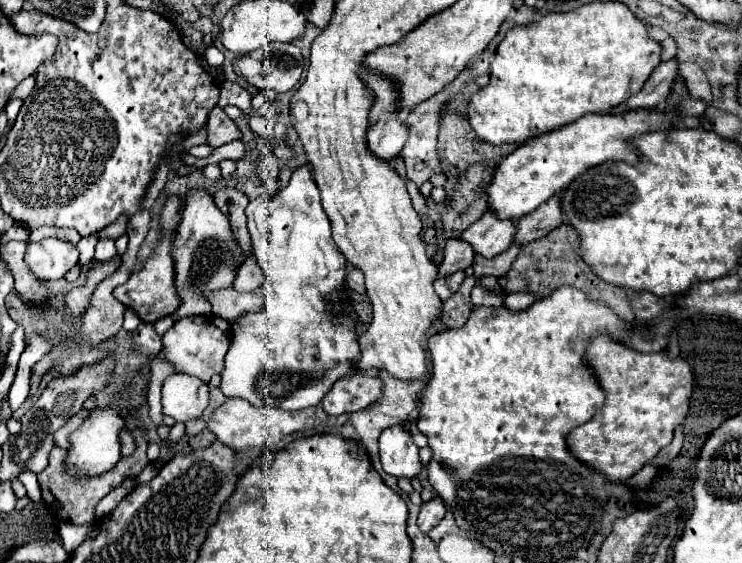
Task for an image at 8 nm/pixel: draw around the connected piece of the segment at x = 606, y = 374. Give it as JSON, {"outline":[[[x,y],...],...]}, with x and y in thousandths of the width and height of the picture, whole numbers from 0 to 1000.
{"outline":[[[811,591],[795,606],[790,623],[795,652],[803,659],[803,670],[809,673],[809,684],[817,694],[817,716],[806,734],[806,744],[792,748],[784,758],[771,762],[771,769],[763,776],[765,798],[776,815],[814,837],[822,854],[844,854],[852,840],[857,840],[865,826],[879,819],[892,794],[898,794],[906,776],[908,762],[925,748],[927,723],[930,723],[930,702],[933,702],[933,659],[925,638],[919,634],[900,634],[900,623],[892,620],[887,627],[863,627],[844,613],[836,602],[827,602],[819,591]]]}

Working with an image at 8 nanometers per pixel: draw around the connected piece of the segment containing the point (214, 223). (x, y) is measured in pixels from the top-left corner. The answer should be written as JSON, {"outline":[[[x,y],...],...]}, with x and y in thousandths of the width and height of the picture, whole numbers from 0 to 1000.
{"outline":[[[264,336],[253,346],[253,361],[245,375],[245,393],[240,400],[237,425],[232,428],[232,460],[237,524],[243,528],[243,545],[235,556],[237,563],[280,560],[286,552],[286,542],[278,524],[315,510],[315,496],[329,464],[329,449],[321,439],[307,385],[302,385],[302,378],[291,371],[286,350],[275,336]]]}

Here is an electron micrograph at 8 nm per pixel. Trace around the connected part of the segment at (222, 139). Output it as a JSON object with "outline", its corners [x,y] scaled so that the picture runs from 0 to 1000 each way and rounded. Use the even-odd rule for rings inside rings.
{"outline":[[[288,190],[280,204],[280,218],[278,218],[278,233],[280,233],[280,258],[283,261],[296,261],[302,254],[326,247],[326,233],[318,226],[318,218],[302,201],[299,190]]]}

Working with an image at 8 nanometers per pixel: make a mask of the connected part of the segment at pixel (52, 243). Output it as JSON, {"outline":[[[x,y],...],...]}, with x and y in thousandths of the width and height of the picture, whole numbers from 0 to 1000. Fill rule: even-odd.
{"outline":[[[78,425],[38,432],[32,467],[51,496],[81,496],[105,467],[105,442]]]}

